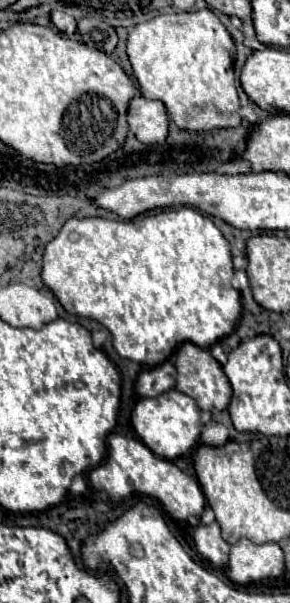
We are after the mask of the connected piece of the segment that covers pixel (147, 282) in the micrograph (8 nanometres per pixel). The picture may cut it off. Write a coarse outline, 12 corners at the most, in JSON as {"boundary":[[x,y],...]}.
{"boundary":[[193,208],[71,218],[45,246],[61,306],[157,366],[241,316]]}

